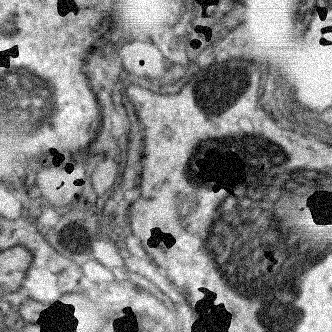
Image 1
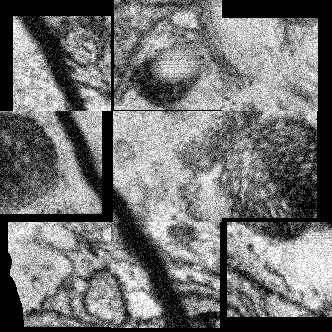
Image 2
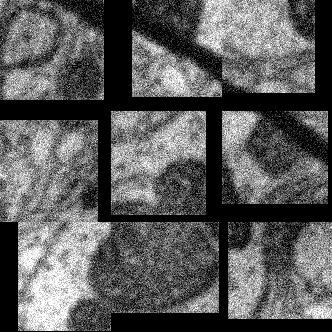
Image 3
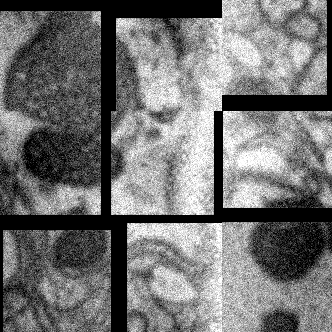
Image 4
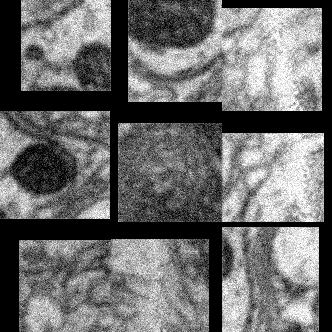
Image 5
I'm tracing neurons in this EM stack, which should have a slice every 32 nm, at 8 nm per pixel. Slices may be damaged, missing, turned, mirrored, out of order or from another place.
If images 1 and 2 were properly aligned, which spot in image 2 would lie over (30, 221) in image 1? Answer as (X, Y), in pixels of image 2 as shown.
(92, 245)

